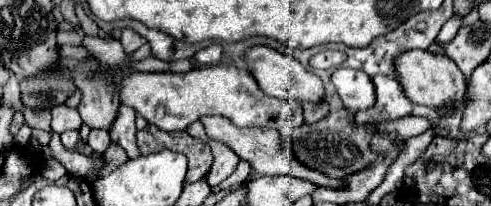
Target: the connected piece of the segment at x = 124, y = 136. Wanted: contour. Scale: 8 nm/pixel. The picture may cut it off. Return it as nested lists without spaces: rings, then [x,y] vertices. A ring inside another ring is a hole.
[[[121,104],[119,114],[117,114],[117,118],[115,118],[115,122],[113,122],[111,130],[109,130],[111,140],[117,142],[121,148],[125,148],[129,158],[139,156],[139,150],[135,148],[135,132],[137,132],[135,114],[137,112],[133,108],[129,108],[127,104]]]

